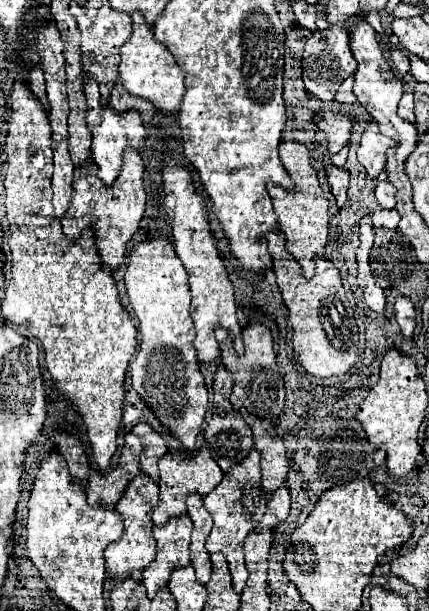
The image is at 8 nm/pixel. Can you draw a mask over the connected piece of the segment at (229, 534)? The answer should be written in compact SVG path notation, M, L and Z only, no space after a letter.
M256 448L250 450L248 458L232 466L224 474L222 482L210 494L204 496L204 508L214 518L212 532L206 538L206 550L222 552L226 556L234 590L240 594L248 578L248 570L244 564L244 538L248 536L248 532L252 532L258 526L258 522L266 512L266 492L262 490L262 482L260 482L260 452Z

